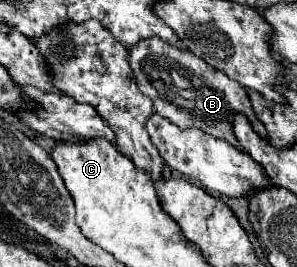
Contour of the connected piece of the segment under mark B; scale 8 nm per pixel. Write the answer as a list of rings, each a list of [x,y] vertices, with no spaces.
[[[157,36],[141,40],[141,44],[129,48],[129,52],[131,52],[129,62],[135,72],[139,90],[153,100],[155,112],[159,116],[173,122],[181,130],[187,128],[205,130],[207,134],[223,138],[225,142],[241,150],[241,144],[233,132],[233,116],[245,114],[251,120],[255,132],[267,138],[265,126],[261,126],[261,122],[255,118],[247,90],[235,80],[229,80],[229,76],[225,76],[223,72],[209,66],[205,60],[197,58],[193,52],[173,48],[171,44],[159,40]]]

